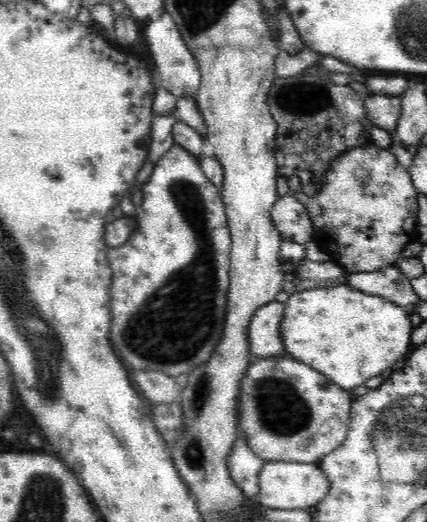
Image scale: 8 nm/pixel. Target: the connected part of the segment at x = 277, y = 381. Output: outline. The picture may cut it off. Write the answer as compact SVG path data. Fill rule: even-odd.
M257 358L240 380L238 396L238 428L248 445L265 461L285 461L303 464L318 463L341 446L350 424L350 408L355 397L338 384L315 372L307 364L289 358Z

